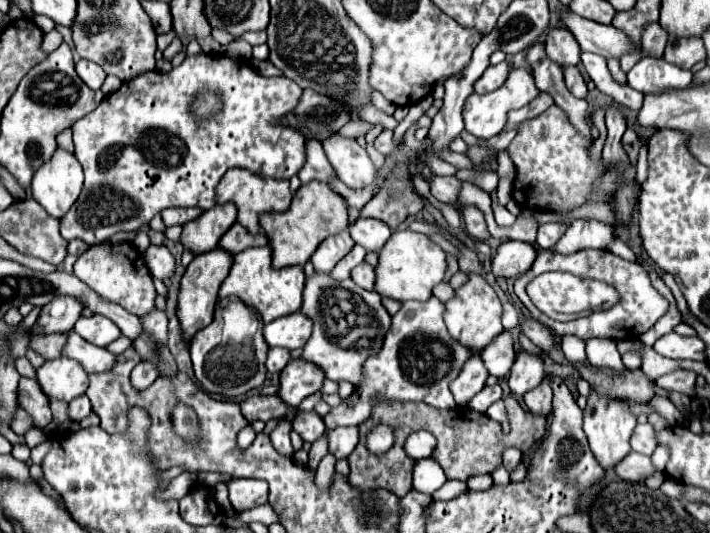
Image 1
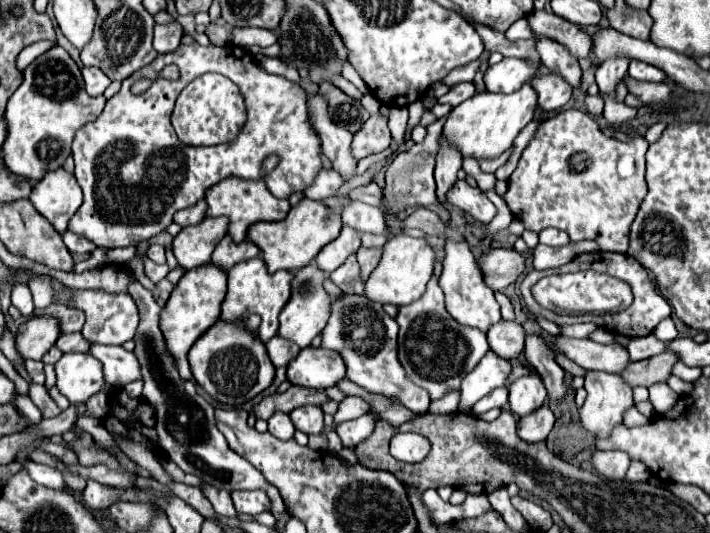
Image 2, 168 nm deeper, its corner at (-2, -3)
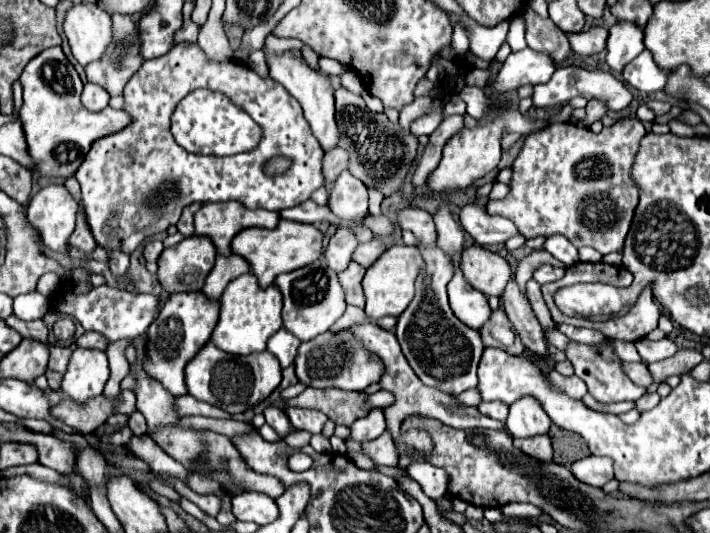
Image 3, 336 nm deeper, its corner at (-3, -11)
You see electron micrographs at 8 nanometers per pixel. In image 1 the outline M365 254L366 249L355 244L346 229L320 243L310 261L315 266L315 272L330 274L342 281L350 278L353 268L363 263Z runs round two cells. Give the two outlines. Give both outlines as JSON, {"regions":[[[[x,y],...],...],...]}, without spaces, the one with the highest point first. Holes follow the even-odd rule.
{"regions":[[[[347,229],[327,237],[310,257],[310,261],[315,266],[315,272],[330,274],[330,271],[351,251],[354,245]]],[[[355,244],[351,251],[337,263],[337,266],[330,271],[331,277],[338,279],[338,281],[350,278],[350,273],[353,268],[363,263],[365,259],[366,249],[362,249],[361,245]]]]}

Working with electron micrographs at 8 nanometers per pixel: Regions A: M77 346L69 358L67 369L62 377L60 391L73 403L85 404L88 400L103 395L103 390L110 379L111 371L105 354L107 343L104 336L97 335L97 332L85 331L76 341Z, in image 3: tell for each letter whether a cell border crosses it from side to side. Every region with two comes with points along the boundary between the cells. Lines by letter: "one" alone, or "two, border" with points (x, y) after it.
A: two, border (77, 348), (89, 347), (104, 351)

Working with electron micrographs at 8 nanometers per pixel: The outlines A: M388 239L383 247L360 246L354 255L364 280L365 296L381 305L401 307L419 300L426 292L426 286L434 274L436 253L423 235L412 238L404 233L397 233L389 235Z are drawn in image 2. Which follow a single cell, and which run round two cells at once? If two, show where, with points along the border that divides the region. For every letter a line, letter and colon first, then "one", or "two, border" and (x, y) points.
A: two, border (382, 247), (378, 264), (370, 272), (366, 281)

